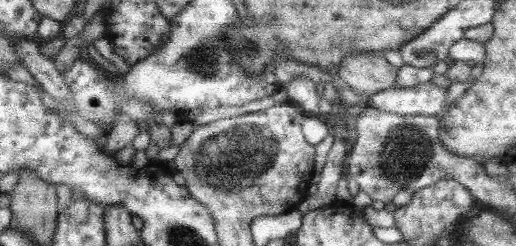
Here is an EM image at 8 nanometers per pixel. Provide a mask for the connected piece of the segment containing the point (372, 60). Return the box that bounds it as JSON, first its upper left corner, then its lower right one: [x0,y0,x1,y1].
[338,52,398,96]

